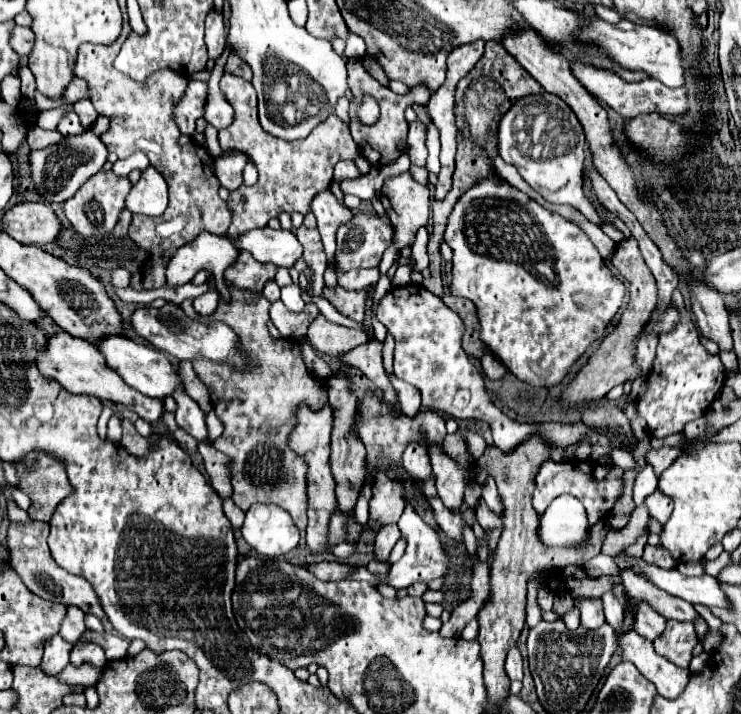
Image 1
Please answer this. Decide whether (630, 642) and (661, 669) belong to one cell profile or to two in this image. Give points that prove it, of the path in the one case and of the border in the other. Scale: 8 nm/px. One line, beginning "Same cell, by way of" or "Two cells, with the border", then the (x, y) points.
Same cell, by way of (664, 664)

